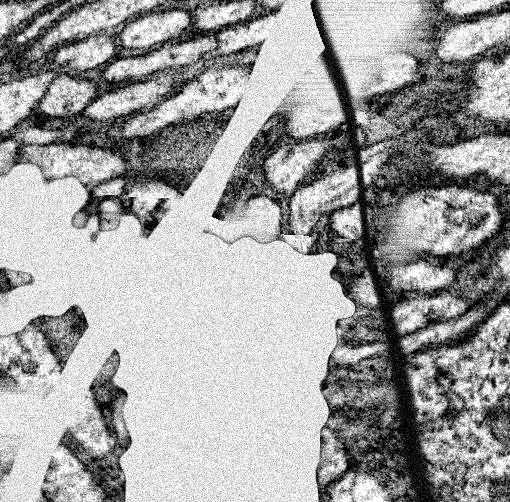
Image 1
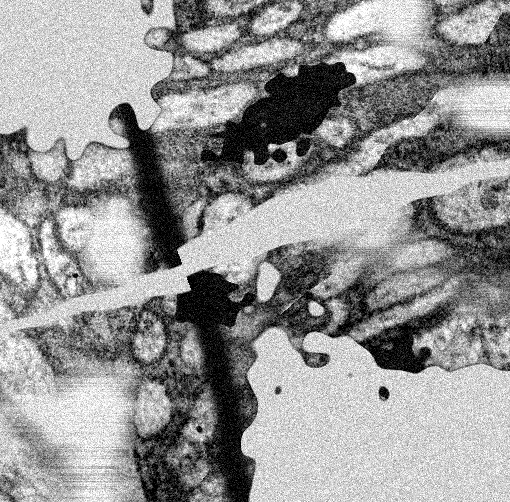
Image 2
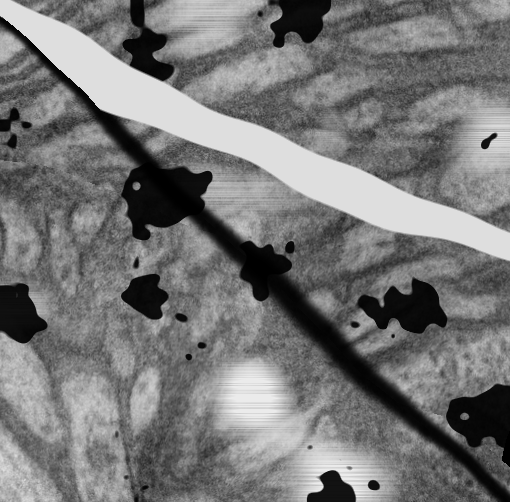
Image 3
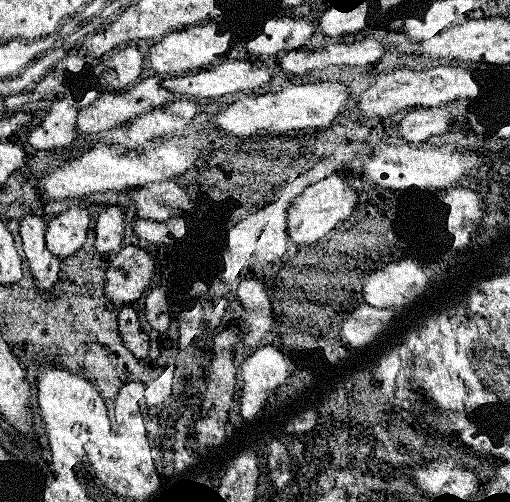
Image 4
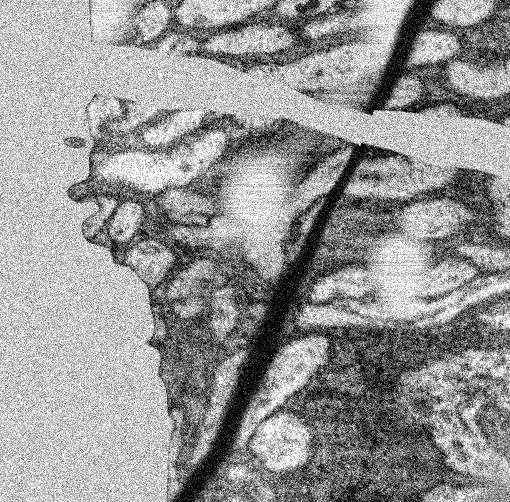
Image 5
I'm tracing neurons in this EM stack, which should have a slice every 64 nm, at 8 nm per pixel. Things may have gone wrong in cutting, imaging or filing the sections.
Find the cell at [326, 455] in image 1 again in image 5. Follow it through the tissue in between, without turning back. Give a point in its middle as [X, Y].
[285, 444]

